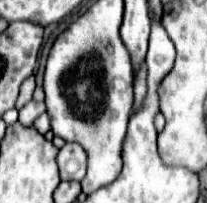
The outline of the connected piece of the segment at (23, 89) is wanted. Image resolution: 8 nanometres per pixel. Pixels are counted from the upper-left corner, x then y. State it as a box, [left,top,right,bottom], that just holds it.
[16,76,34,110]

